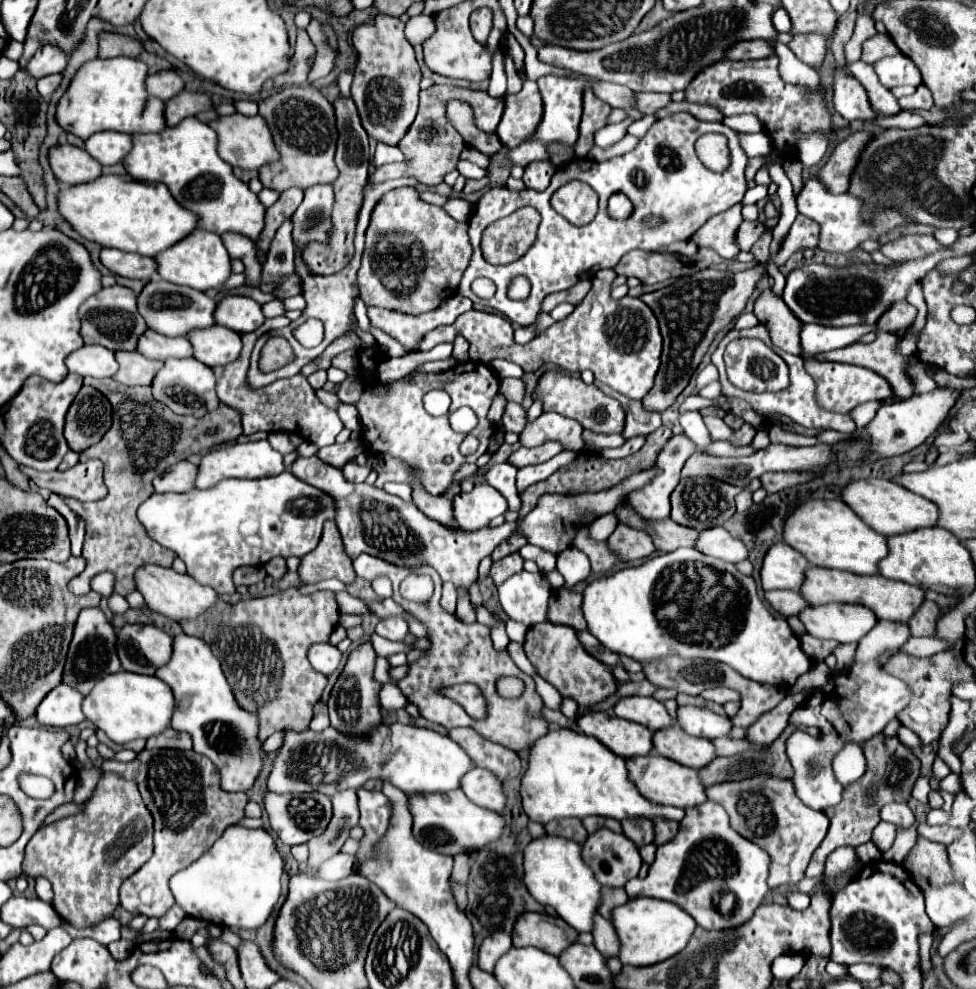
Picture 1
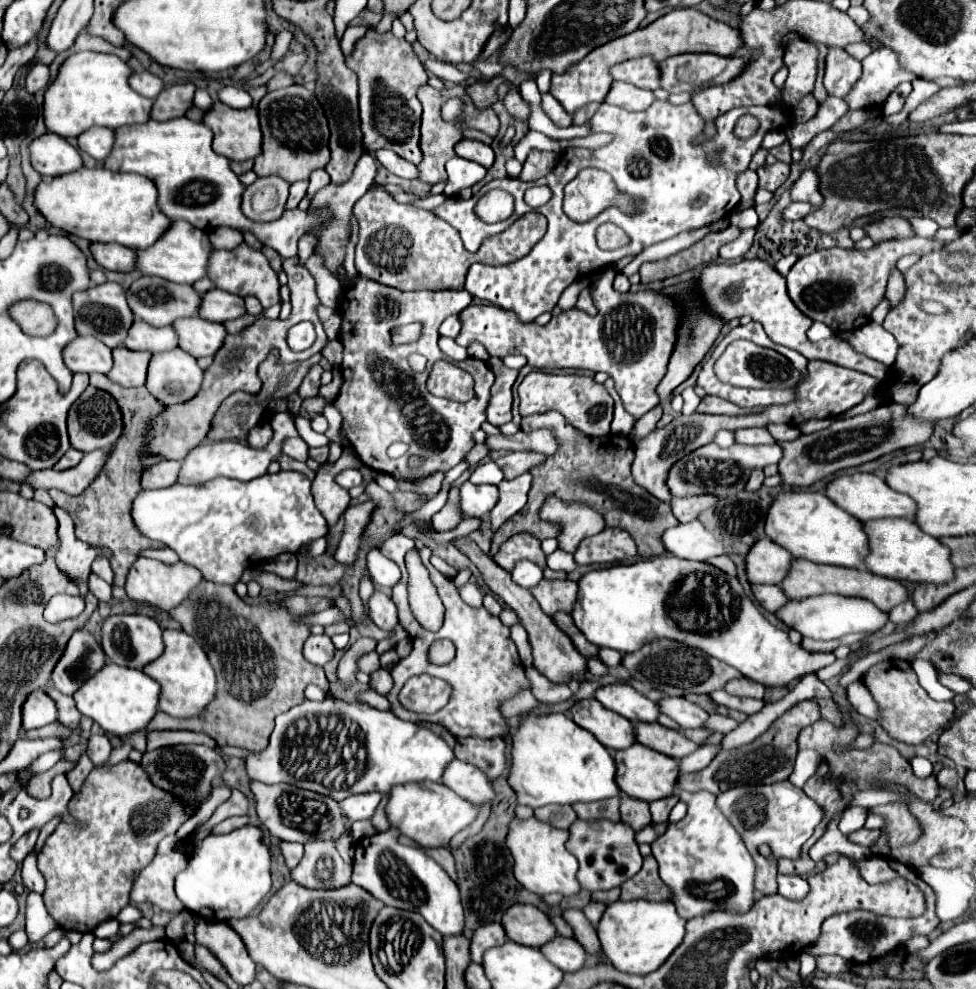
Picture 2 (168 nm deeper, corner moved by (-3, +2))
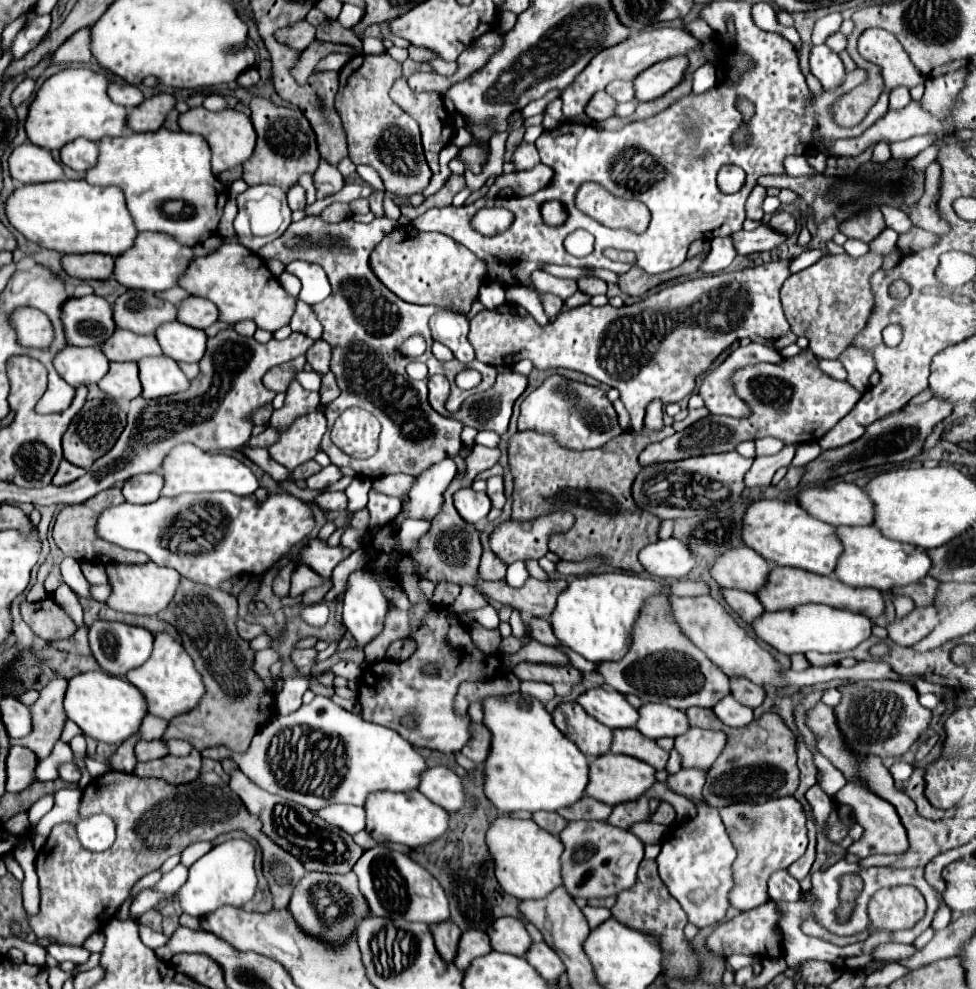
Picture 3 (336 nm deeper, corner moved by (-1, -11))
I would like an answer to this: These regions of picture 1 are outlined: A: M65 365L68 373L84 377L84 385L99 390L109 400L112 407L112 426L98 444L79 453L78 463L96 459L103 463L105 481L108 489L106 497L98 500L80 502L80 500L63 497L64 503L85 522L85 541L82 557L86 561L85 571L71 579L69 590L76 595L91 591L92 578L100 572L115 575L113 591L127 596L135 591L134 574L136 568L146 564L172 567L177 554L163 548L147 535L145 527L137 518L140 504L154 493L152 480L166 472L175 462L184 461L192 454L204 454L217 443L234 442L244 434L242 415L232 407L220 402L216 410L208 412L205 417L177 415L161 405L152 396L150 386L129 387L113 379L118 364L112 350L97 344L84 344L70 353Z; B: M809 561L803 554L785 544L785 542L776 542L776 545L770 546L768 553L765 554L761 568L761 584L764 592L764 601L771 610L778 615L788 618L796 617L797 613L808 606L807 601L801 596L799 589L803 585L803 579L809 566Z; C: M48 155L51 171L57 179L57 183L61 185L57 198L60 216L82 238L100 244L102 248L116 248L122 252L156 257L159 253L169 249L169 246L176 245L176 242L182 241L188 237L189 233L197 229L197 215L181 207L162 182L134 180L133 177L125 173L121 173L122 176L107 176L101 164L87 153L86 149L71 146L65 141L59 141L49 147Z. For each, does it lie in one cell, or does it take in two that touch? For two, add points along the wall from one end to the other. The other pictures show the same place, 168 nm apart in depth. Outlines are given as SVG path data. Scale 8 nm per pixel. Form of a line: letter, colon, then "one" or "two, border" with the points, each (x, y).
A: two, border (84, 377), (98, 378), (111, 377)
B: two, border (765, 591), (778, 588), (798, 591)
C: two, border (104, 173), (94, 180), (86, 181), (82, 184), (66, 184), (61, 187)

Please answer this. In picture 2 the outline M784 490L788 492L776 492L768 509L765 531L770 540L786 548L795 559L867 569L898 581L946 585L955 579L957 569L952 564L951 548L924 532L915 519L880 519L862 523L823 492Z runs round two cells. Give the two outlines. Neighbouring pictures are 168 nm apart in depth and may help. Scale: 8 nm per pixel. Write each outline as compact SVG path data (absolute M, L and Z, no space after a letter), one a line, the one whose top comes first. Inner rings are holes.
M784 490L788 492L784 492L784 494L776 492L775 500L772 501L771 508L768 509L765 531L770 540L786 548L788 552L795 555L795 559L811 560L816 564L865 569L864 560L867 559L868 553L871 551L871 545L868 542L868 533L867 529L864 529L864 523L836 505L835 501L823 492Z
M880 519L871 523L864 523L867 529L868 542L871 551L864 560L865 569L885 578L893 578L898 581L918 582L935 585L946 585L955 579L956 568L951 560L951 548L941 544L940 539L924 532L915 519Z

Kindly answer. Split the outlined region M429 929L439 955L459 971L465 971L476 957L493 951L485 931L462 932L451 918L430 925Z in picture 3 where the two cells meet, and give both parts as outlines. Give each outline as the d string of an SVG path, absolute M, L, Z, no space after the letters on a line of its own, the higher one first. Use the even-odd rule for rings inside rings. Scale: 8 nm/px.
M451 918L435 923L435 925L430 925L429 929L432 932L432 938L439 955L442 959L452 964L459 937L462 936L462 930L458 928L454 921L451 921Z
M468 929L459 937L458 947L452 964L459 971L465 971L470 963L481 955L491 953L489 937L485 931L479 929Z

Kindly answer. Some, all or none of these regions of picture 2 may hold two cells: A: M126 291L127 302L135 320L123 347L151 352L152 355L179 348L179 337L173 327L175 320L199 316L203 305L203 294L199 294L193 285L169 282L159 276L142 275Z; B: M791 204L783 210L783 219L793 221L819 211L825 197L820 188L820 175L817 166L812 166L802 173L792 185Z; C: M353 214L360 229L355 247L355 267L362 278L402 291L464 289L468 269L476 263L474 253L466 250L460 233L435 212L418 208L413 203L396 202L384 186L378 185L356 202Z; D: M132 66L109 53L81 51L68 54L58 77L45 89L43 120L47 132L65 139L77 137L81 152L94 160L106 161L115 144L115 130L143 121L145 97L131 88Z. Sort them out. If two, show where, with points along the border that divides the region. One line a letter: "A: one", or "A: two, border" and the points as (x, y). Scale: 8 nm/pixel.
A: two, border (135, 318), (139, 317), (152, 326), (172, 326)
B: two, border (791, 201), (805, 201), (820, 205)
C: one
D: two, border (114, 130), (105, 126), (92, 126), (76, 136)

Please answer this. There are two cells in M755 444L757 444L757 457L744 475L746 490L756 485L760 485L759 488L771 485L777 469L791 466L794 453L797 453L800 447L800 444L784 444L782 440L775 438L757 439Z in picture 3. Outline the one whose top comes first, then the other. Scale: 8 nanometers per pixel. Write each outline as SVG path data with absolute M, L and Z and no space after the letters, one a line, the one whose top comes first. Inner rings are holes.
M762 438L755 440L757 444L757 456L770 456L778 453L784 448L785 444L780 439Z
M785 444L784 448L774 455L757 456L744 475L746 490L749 490L750 487L756 487L756 485L760 485L759 488L771 485L777 469L782 466L791 466L790 463L792 463L798 447L800 444Z

